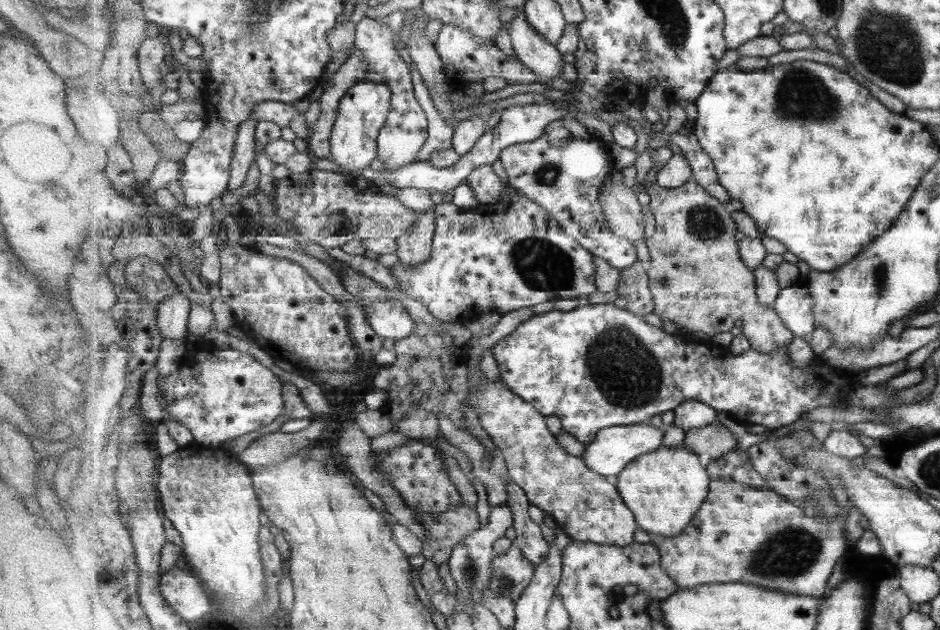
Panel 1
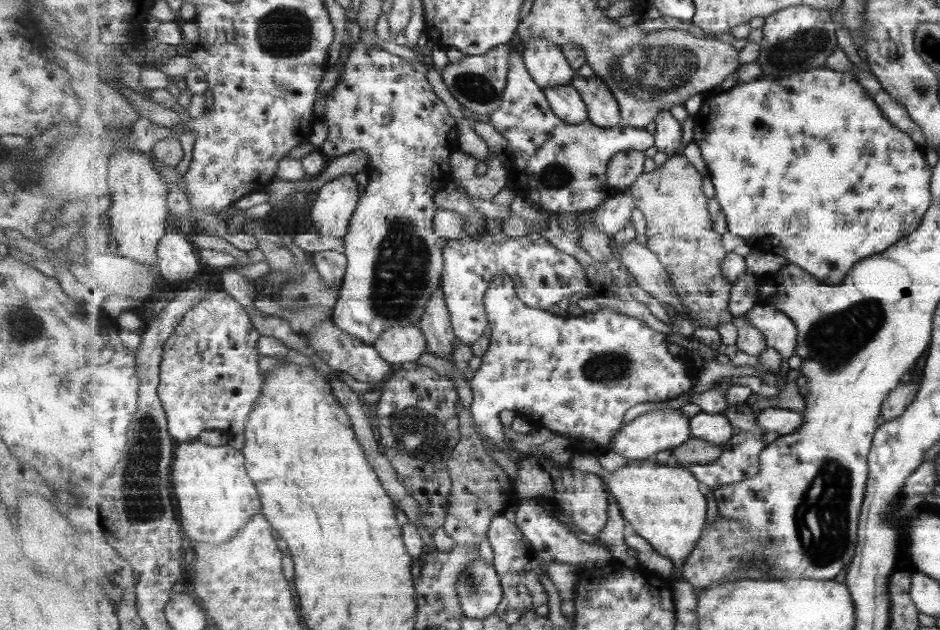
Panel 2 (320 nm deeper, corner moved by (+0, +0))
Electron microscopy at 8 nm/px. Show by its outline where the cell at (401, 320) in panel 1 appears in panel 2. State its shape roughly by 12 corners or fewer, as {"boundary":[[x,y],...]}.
{"boundary":[[419,325],[394,326],[374,348],[390,364],[417,362],[428,349]]}

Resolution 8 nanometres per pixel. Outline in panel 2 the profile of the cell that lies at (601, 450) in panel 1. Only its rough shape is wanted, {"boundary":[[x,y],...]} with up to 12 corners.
{"boundary":[[681,409],[641,414],[613,438],[621,456],[645,460],[692,437]]}

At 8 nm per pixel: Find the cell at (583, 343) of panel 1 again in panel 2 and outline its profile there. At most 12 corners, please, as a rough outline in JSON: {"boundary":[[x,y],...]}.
{"boundary":[[489,283],[469,382],[478,433],[516,464],[514,411],[598,454],[693,364],[611,308],[560,317]]}

